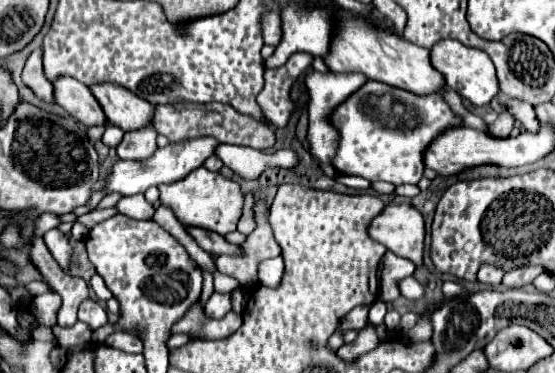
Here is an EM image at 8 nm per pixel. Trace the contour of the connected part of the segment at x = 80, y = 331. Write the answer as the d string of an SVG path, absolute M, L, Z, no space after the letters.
M80 321L75 326L71 326L71 328L53 326L53 334L59 340L61 348L65 348L65 346L69 348L69 346L77 346L77 344L87 344L91 340L93 332L89 325Z

